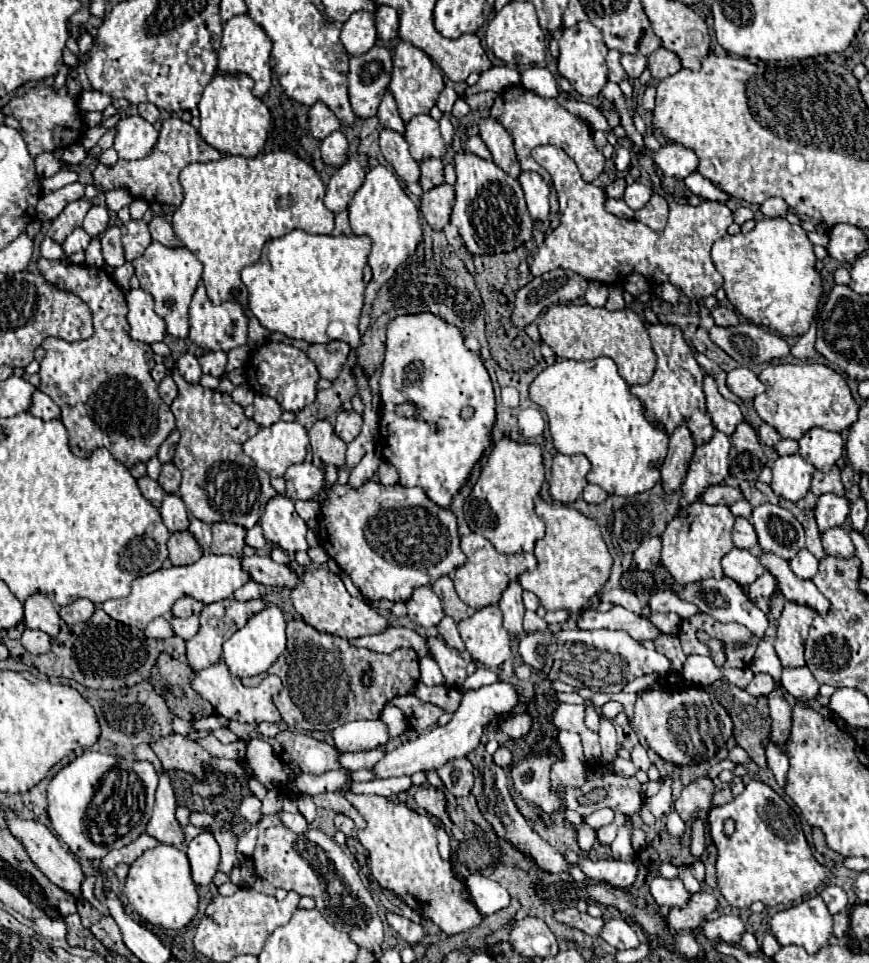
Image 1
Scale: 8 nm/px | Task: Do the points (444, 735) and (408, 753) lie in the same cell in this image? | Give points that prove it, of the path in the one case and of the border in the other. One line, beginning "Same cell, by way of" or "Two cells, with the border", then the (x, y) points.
Same cell, by way of (438, 732)

